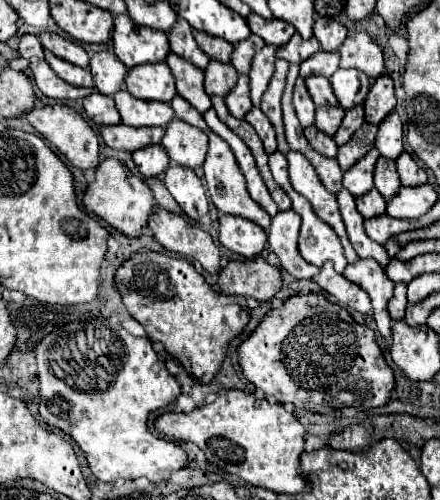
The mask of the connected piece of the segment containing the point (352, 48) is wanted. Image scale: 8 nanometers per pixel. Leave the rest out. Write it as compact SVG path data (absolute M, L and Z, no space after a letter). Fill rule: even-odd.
M357 33L353 37L347 37L339 47L339 55L341 55L339 65L343 69L359 69L371 79L383 75L385 69L383 51L367 33Z

